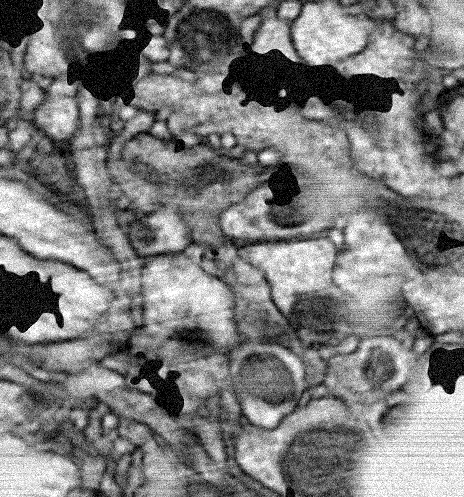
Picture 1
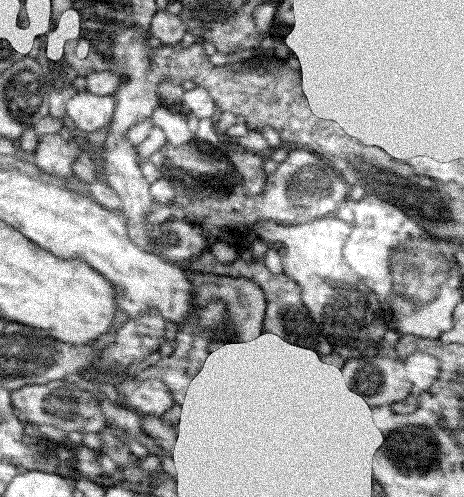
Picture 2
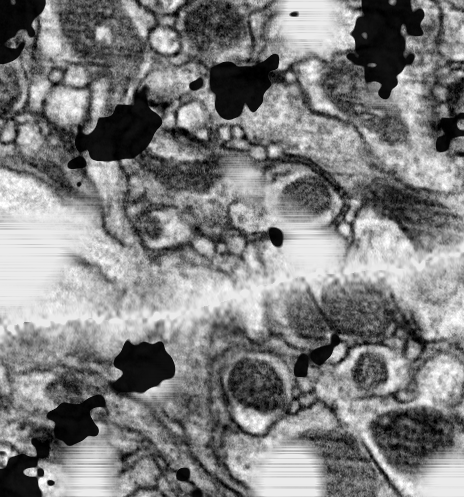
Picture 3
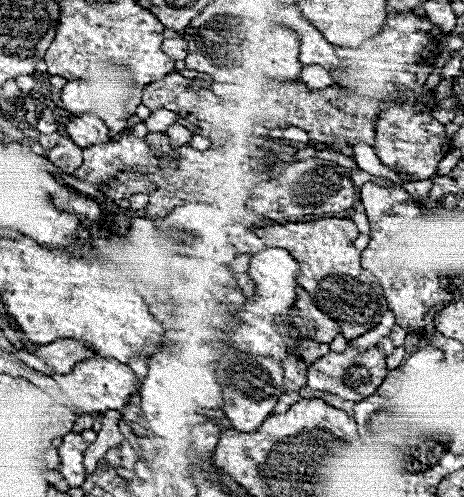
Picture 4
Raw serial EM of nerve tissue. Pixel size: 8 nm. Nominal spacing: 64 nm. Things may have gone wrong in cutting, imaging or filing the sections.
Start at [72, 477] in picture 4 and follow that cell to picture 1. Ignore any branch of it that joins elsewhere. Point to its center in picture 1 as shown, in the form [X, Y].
[103, 443]

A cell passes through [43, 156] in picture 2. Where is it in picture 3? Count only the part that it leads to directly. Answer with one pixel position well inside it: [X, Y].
[29, 139]

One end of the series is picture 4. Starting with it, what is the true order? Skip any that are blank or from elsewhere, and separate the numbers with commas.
4, 1, 3, 2

